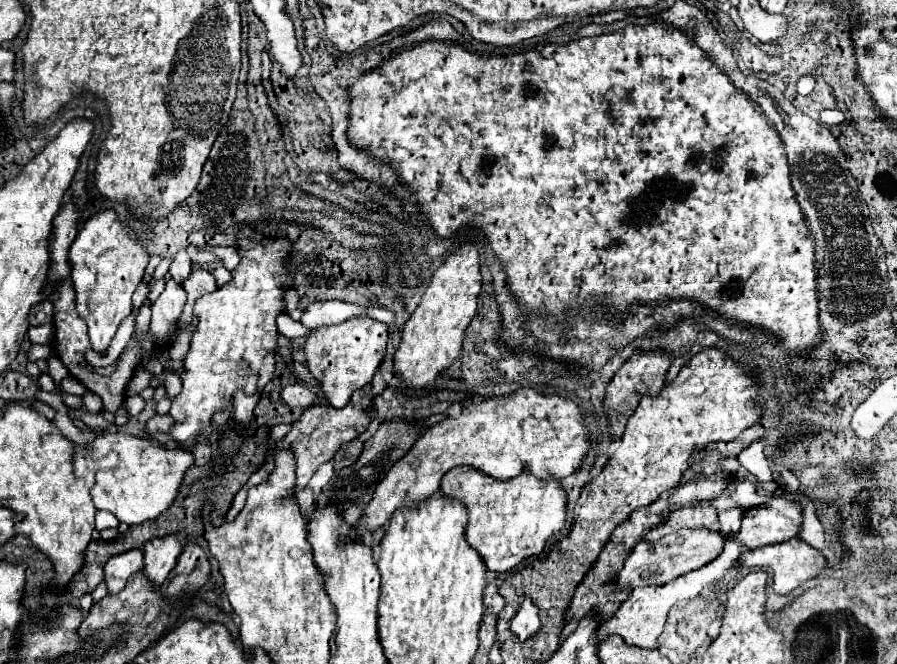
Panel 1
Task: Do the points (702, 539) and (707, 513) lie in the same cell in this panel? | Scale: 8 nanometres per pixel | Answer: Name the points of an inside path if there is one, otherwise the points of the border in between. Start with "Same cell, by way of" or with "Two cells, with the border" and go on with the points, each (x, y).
Two cells, with the border (644, 539), (655, 541), (682, 529), (719, 531)

